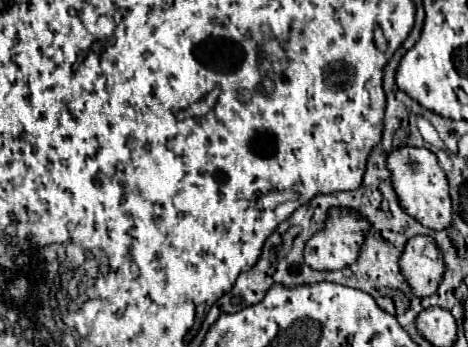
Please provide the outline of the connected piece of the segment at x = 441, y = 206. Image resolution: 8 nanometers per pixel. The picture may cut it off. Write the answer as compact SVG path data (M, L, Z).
M400 147L390 153L388 169L392 173L392 183L398 193L400 205L406 209L406 213L434 231L448 229L452 225L452 199L448 195L448 181L432 151L418 147Z

